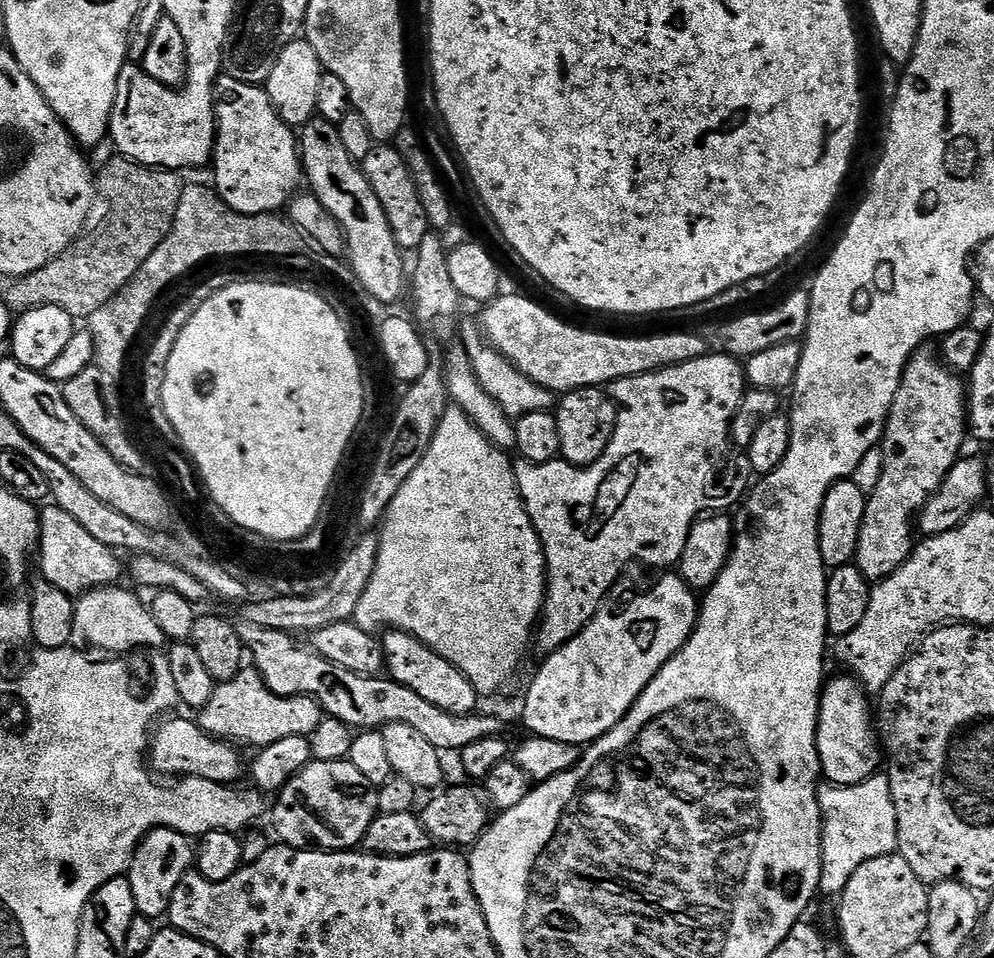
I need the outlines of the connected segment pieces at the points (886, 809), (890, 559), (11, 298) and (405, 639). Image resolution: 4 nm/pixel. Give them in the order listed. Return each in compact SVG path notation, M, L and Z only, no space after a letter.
M877 774L854 786L821 783L820 813L824 819L822 830L822 858L824 869L820 875L820 892L839 897L846 882L854 878L854 870L870 858L891 856L898 848L898 814L890 794L887 775Z
M921 346L917 348L916 353L908 360L908 365L904 367L904 373L898 386L898 394L894 398L894 406L888 415L888 425L884 427L884 438L882 441L884 469L882 470L882 478L878 478L878 486L867 497L868 505L862 518L862 530L858 538L858 550L856 551L856 559L854 561L856 567L862 570L862 574L870 582L879 582L886 579L890 574L894 574L894 570L899 568L912 555L914 551L914 539L912 540L912 532L914 536L914 517L924 507L924 503L932 497L932 493L938 490L938 486L944 480L946 473L955 466L957 460L961 459L962 451L960 452L960 447L963 446L964 436L966 440L966 433L969 431L965 381L953 369L949 368L941 357L940 360L936 357L934 349L928 347L932 346Z
M119 154L97 173L96 196L88 215L91 225L58 258L41 270L17 277L4 303L13 313L58 305L75 320L86 320L122 291L150 254L169 236L185 179L171 169L148 168Z
M388 630L384 634L382 643L386 672L391 679L397 680L402 686L410 686L414 694L419 694L421 698L426 698L426 702L434 702L434 706L452 714L470 716L477 711L478 693L476 687L466 678L466 674L462 674L450 662L446 662L446 658L430 650L418 637L411 636L409 632Z

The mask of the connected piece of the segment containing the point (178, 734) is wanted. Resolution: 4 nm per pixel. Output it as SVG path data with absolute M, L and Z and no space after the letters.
M195 719L168 720L162 724L155 729L150 740L150 764L157 773L165 772L165 777L168 778L201 776L210 782L229 786L235 785L239 781L236 779L243 772L245 775L246 760L244 764L243 758L240 757L241 749L235 743L203 732Z

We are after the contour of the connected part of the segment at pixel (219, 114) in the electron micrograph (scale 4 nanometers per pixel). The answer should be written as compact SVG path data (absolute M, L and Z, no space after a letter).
M224 74L216 81L216 151L214 191L238 214L257 216L287 209L302 184L298 136L276 113L261 85L238 82Z

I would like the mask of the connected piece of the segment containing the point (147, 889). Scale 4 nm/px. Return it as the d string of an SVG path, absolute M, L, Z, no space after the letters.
M155 828L149 832L137 846L132 865L126 873L130 890L134 890L137 913L147 916L153 922L159 921L159 916L167 917L174 890L178 890L178 882L182 882L182 878L193 871L193 868L194 844L186 834L169 828Z

